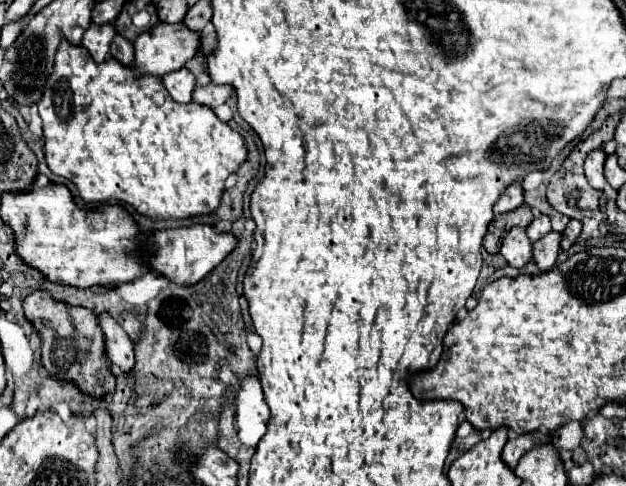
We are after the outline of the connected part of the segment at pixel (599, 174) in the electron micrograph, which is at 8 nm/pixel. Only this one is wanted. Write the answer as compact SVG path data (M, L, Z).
M593 150L585 160L585 176L587 176L589 184L597 190L603 190L607 184L605 176L603 176L603 162L605 162L603 150Z

